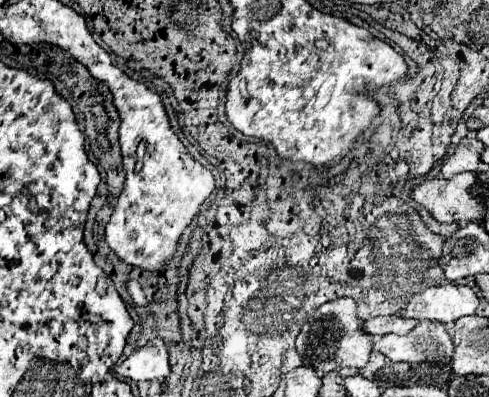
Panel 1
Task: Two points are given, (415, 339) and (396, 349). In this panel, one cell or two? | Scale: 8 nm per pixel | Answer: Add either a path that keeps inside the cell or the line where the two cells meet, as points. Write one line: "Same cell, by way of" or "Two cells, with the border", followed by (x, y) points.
Same cell, by way of (404, 341)

